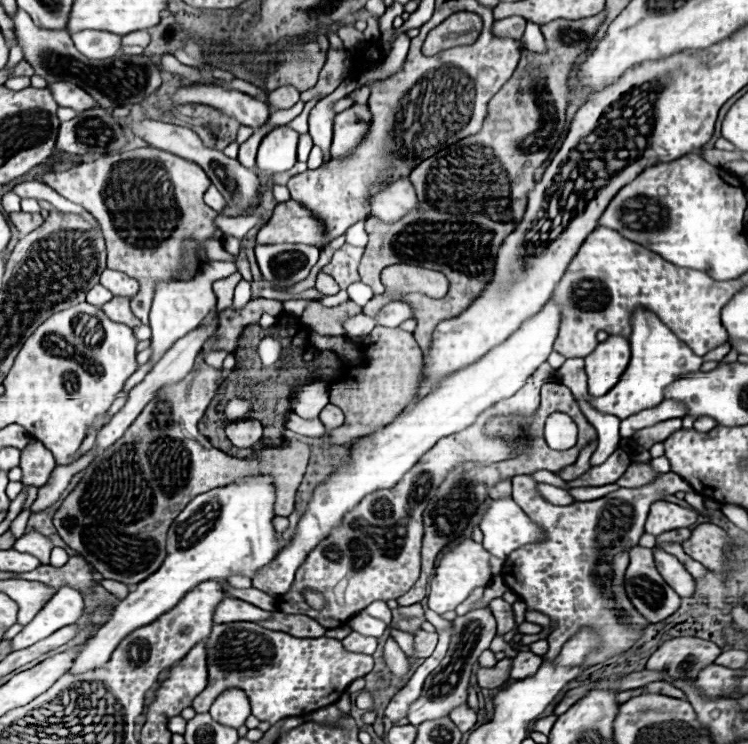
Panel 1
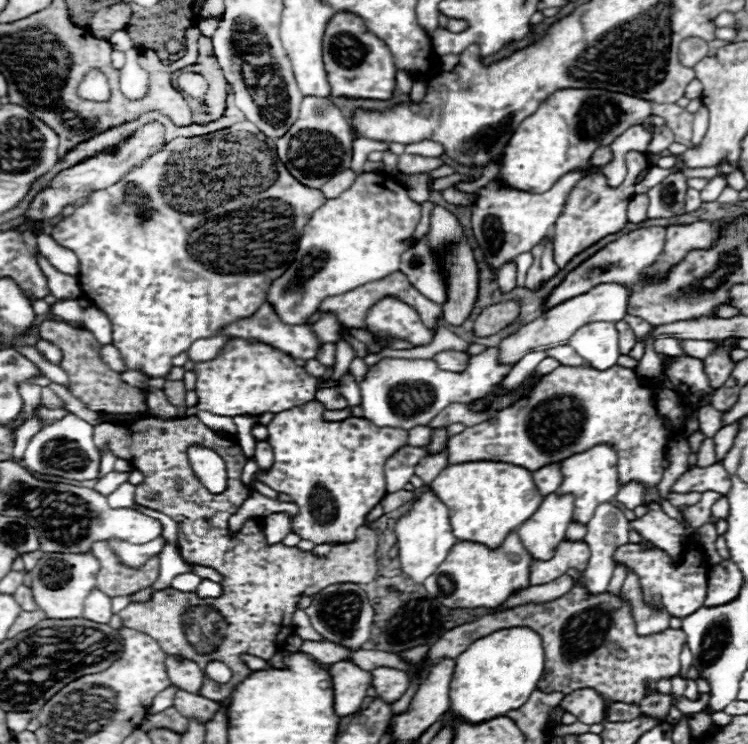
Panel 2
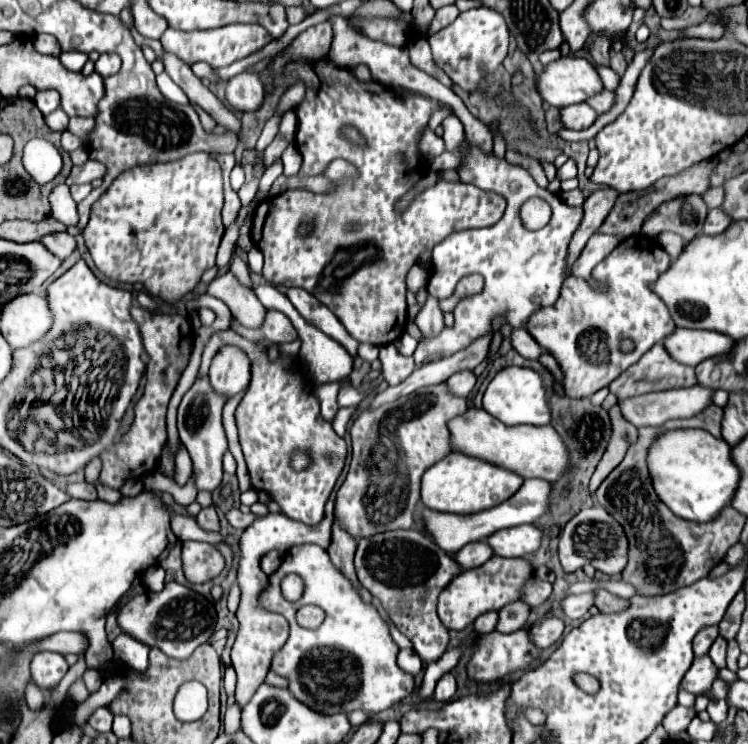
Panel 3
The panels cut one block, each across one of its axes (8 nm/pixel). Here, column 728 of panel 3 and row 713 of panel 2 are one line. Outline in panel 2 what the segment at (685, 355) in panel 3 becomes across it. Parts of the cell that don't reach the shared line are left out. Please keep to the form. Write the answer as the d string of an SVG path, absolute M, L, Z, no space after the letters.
M350 660L330 664L330 676L334 684L334 700L338 716L348 716L360 710L366 690L372 686L372 674L362 670Z

